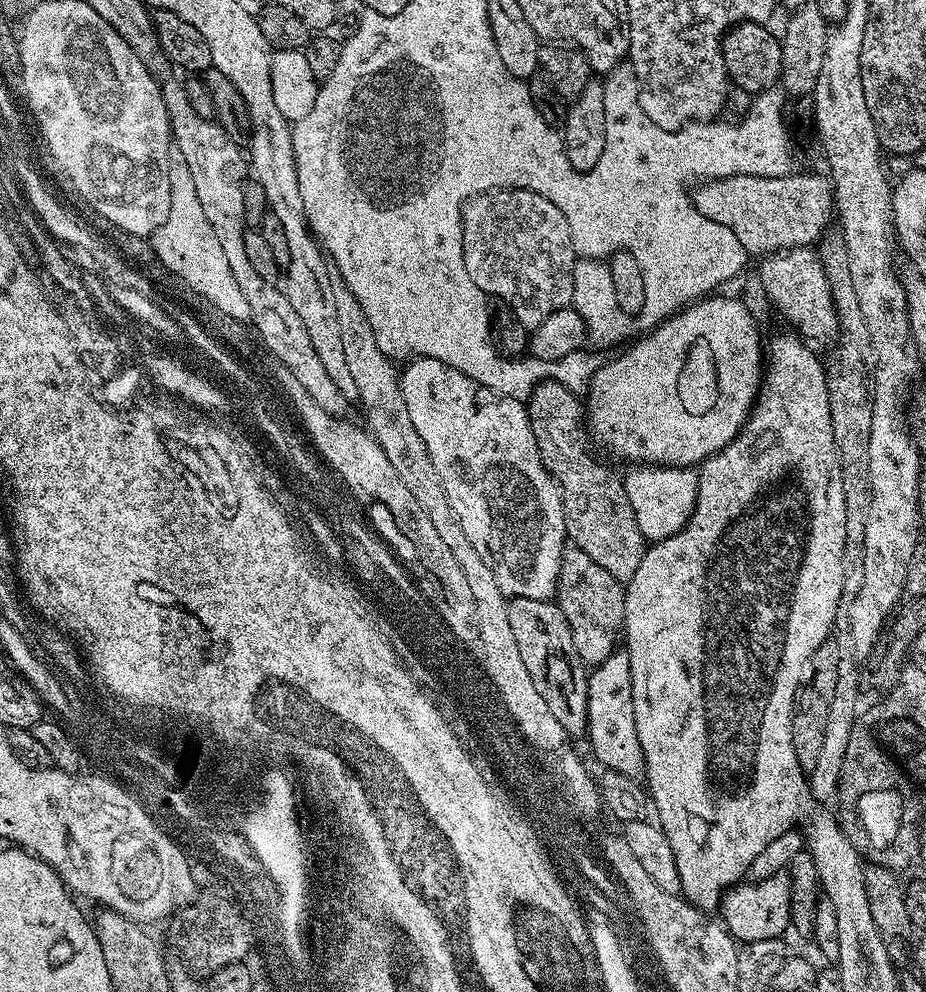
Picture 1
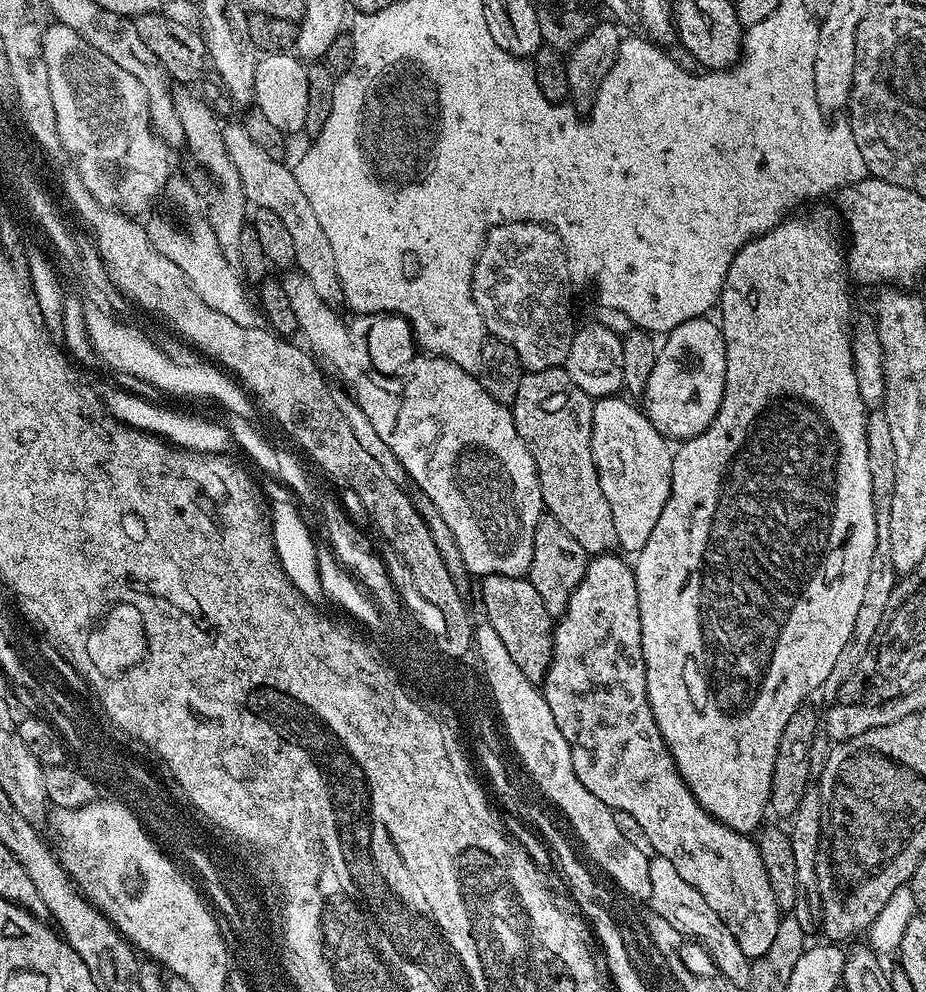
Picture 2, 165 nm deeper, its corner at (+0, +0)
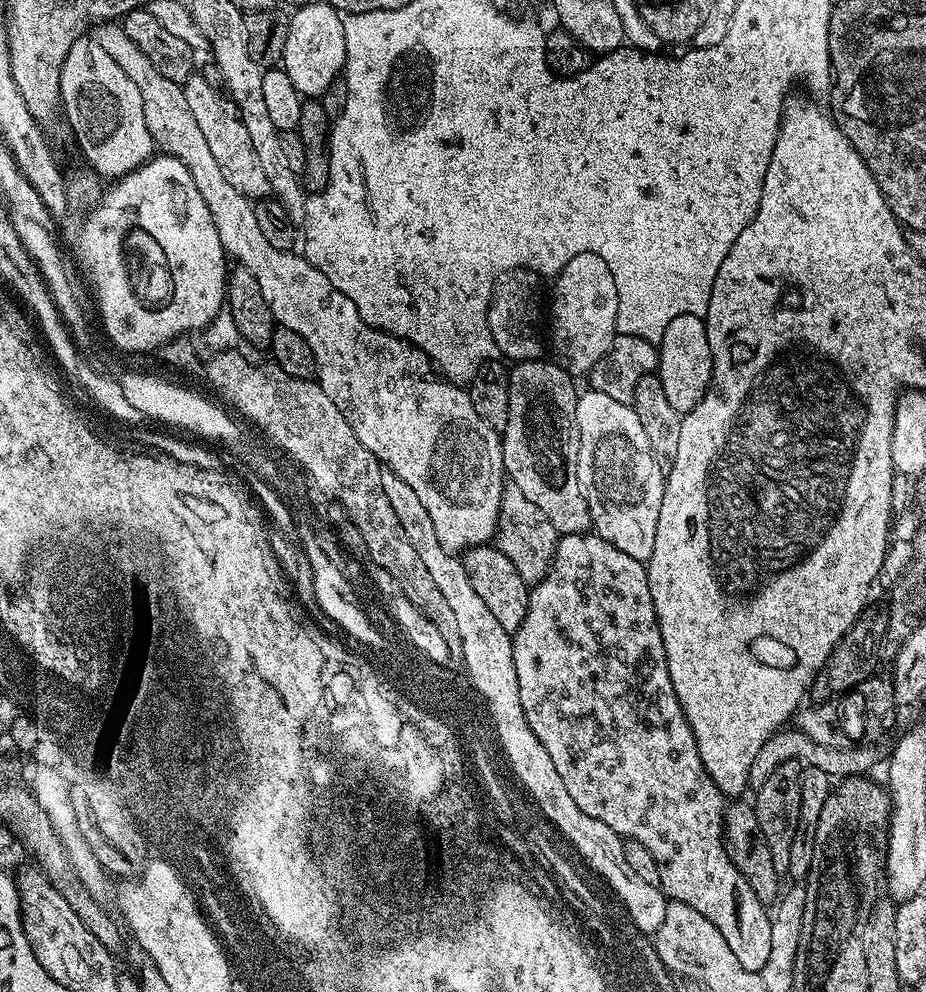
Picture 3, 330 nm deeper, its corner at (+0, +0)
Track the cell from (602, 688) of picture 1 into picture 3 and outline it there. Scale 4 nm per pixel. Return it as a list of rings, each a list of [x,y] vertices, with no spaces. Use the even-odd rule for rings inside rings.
[[[583,532],[560,536],[556,541],[556,553],[550,570],[537,584],[531,585],[526,618],[522,618],[522,626],[517,632],[511,633],[511,638],[514,670],[518,674],[518,694],[524,717],[534,738],[538,738],[538,742],[542,742],[542,746],[546,748],[546,754],[550,754],[550,762],[554,762],[554,770],[558,770],[562,786],[566,786],[570,798],[574,798],[574,806],[578,806],[582,814],[590,814],[590,818],[606,822],[606,826],[610,826],[610,830],[614,830],[624,840],[642,842],[657,863],[660,875],[659,887],[664,895],[678,902],[686,902],[686,906],[694,906],[698,914],[710,918],[710,922],[718,926],[722,938],[726,938],[730,950],[734,950],[734,958],[742,962],[742,970],[759,973],[762,966],[766,966],[766,957],[770,954],[772,917],[769,909],[758,898],[758,894],[754,894],[754,886],[750,886],[742,870],[734,866],[724,848],[726,797],[718,790],[714,778],[706,774],[702,758],[698,754],[694,730],[690,730],[690,722],[686,722],[686,714],[678,702],[678,694],[674,694],[674,682],[670,682],[670,670],[666,666],[666,646],[662,646],[660,619],[654,610],[654,598],[650,598],[650,582],[645,561],[630,558],[630,554],[622,554],[618,546],[610,546],[610,542],[595,534]]]

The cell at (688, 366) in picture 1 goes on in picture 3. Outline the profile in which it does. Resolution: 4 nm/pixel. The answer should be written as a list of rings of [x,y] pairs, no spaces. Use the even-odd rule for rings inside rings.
[[[682,314],[666,326],[666,334],[662,334],[658,345],[658,375],[662,390],[666,390],[666,398],[674,410],[683,414],[702,402],[712,383],[712,355],[710,338],[706,338],[706,326],[701,317]]]

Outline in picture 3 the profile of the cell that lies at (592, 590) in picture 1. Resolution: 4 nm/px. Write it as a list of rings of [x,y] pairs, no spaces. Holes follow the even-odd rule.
[[[511,482],[505,483],[494,543],[502,550],[502,554],[506,554],[506,558],[510,558],[510,562],[514,562],[514,570],[522,574],[528,585],[537,584],[550,570],[556,553],[557,539],[558,533],[554,530],[550,518],[546,518],[544,511],[534,506],[534,502],[530,502],[530,498],[526,498],[526,494],[518,490],[518,486]]]

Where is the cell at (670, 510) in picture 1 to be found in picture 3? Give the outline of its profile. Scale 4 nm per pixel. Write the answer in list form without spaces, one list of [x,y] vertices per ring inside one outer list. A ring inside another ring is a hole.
[[[581,391],[576,398],[576,429],[580,435],[578,446],[578,486],[586,498],[592,515],[595,535],[610,546],[618,546],[622,554],[647,561],[654,554],[654,533],[658,530],[658,510],[662,510],[662,494],[666,479],[661,457],[654,454],[650,441],[642,431],[642,422],[631,404],[617,402],[601,392]]]

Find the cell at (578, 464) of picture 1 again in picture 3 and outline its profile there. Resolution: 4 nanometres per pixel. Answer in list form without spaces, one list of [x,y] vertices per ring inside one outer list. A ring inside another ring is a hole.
[[[522,360],[511,365],[510,410],[502,430],[504,471],[511,484],[550,518],[554,530],[560,536],[569,536],[592,528],[590,506],[578,486],[578,388],[572,385],[573,377],[567,368],[549,360]]]

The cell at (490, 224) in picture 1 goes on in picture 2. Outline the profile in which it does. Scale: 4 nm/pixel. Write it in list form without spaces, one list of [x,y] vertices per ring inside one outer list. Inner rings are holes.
[[[514,220],[507,224],[495,224],[490,231],[484,235],[484,245],[476,259],[474,274],[472,275],[472,297],[478,306],[478,310],[484,319],[485,329],[495,339],[506,342],[514,350],[518,350],[518,358],[524,364],[525,369],[530,372],[538,370],[550,370],[564,365],[566,358],[570,354],[570,346],[576,337],[577,321],[572,321],[572,288],[574,281],[572,275],[568,272],[568,254],[558,233],[552,227],[546,224],[530,224],[526,220]]]

